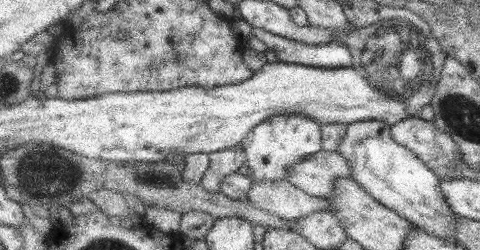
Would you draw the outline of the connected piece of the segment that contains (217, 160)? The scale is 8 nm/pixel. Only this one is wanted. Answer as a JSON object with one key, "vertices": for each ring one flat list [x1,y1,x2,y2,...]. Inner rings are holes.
{"vertices":[[243,144,232,146,223,151,210,153,211,165,204,173,201,184,210,192,219,192,221,182,225,176,234,174,236,170,240,170,240,166,247,164,247,150]]}

